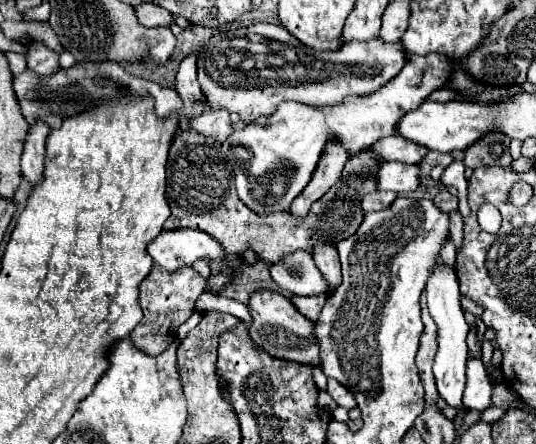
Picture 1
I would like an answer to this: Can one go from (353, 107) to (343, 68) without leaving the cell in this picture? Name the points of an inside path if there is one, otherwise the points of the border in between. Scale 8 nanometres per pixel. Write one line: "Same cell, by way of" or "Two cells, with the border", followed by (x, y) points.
Two cells, with the border (313, 107), (337, 106), (345, 103), (352, 96), (368, 97), (375, 94), (388, 83)

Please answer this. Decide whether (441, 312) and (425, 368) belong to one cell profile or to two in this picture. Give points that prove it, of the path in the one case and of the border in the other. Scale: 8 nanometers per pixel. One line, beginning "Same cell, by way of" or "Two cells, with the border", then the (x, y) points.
Two cells, with the border (425, 291), (427, 292), (429, 314), (431, 314), (433, 321), (437, 324), (438, 347), (435, 362), (433, 363), (433, 373), (440, 398)

